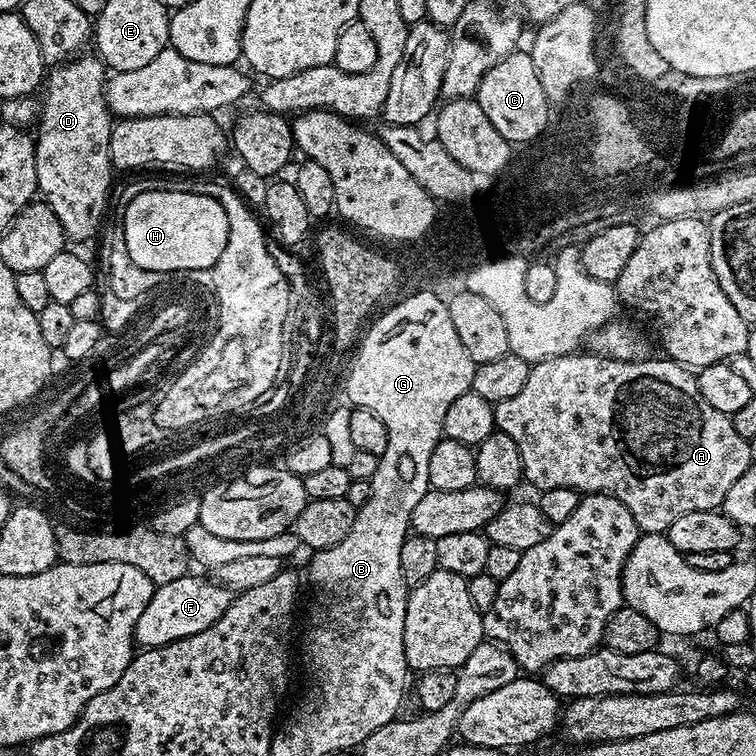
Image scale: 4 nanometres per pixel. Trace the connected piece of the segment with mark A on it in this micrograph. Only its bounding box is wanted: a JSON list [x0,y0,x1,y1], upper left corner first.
[495,354,754,534]

